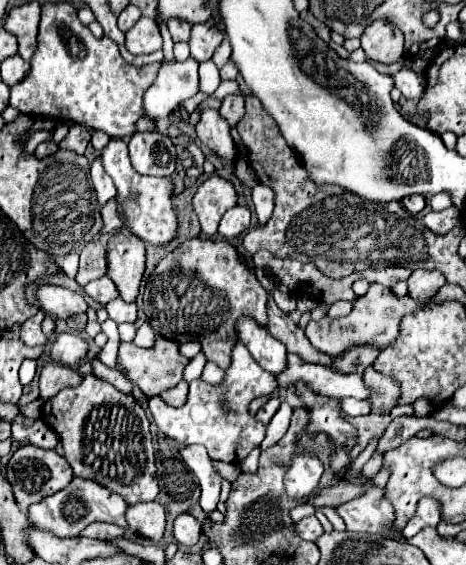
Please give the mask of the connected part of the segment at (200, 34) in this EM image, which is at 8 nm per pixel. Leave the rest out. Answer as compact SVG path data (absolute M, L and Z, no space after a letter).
M207 20L203 24L195 24L193 30L191 30L191 40L189 40L191 56L197 62L211 60L215 48L221 44L221 40L223 40L223 32L215 24L215 20Z

